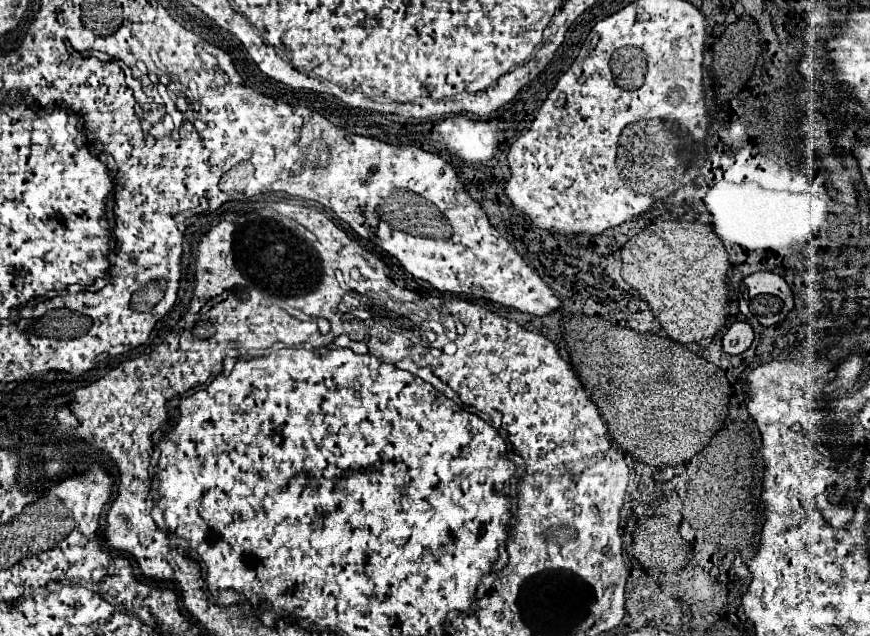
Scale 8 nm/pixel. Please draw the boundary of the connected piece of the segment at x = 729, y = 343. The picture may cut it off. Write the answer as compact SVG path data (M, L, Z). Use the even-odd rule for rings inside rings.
M735 322L723 336L723 350L727 354L741 354L753 342L753 328L747 322Z

